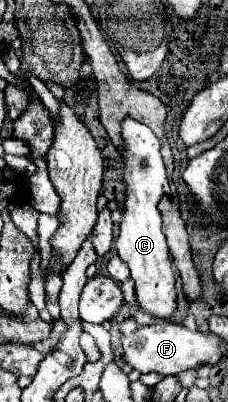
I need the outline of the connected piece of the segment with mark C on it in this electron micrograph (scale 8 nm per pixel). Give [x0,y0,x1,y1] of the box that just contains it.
[115,116,179,318]

